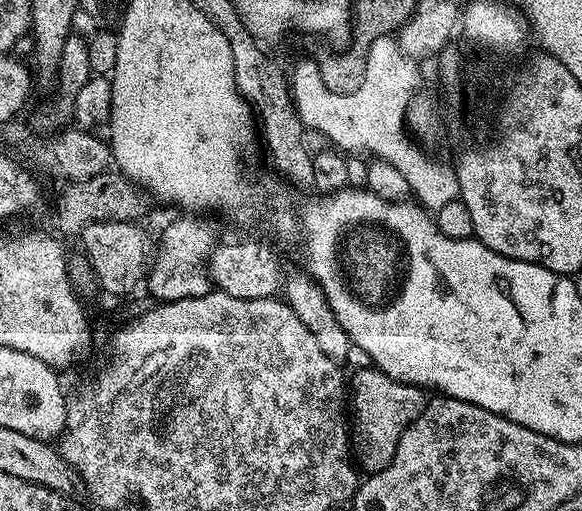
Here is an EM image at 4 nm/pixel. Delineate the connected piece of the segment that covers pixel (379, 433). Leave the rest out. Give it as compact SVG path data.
M376 367L358 368L351 377L351 453L360 472L372 475L383 471L399 447L403 431L425 409L426 390L391 379Z

